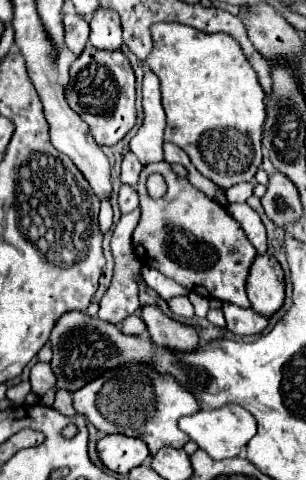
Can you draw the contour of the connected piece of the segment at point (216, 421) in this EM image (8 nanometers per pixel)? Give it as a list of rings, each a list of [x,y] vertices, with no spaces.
[[[230,404],[216,410],[200,410],[192,416],[184,416],[178,420],[180,428],[214,460],[236,458],[240,450],[248,444],[248,440],[256,434],[256,420],[240,406]]]

